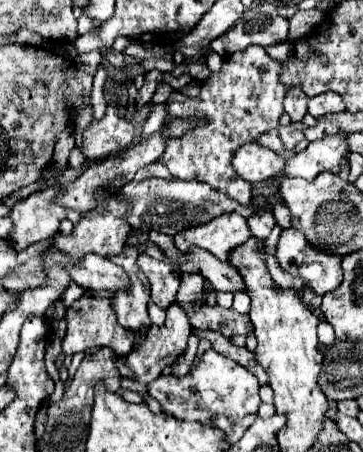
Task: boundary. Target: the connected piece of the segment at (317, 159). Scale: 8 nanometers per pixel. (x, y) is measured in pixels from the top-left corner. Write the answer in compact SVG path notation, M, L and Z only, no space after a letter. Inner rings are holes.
M333 134L321 140L311 142L303 152L293 154L287 158L285 174L277 178L279 182L285 178L305 178L313 180L319 172L331 170L339 174L339 162L347 154L347 134Z

